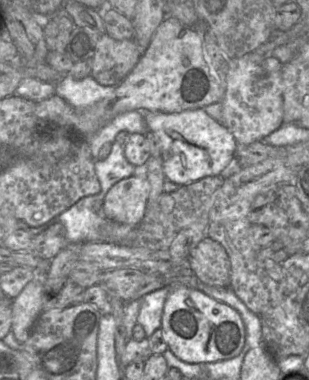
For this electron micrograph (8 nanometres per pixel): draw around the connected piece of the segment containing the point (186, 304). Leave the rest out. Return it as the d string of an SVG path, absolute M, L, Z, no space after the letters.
M173 285L164 304L160 329L168 349L187 363L234 358L242 352L246 341L245 325L234 308L183 285Z

